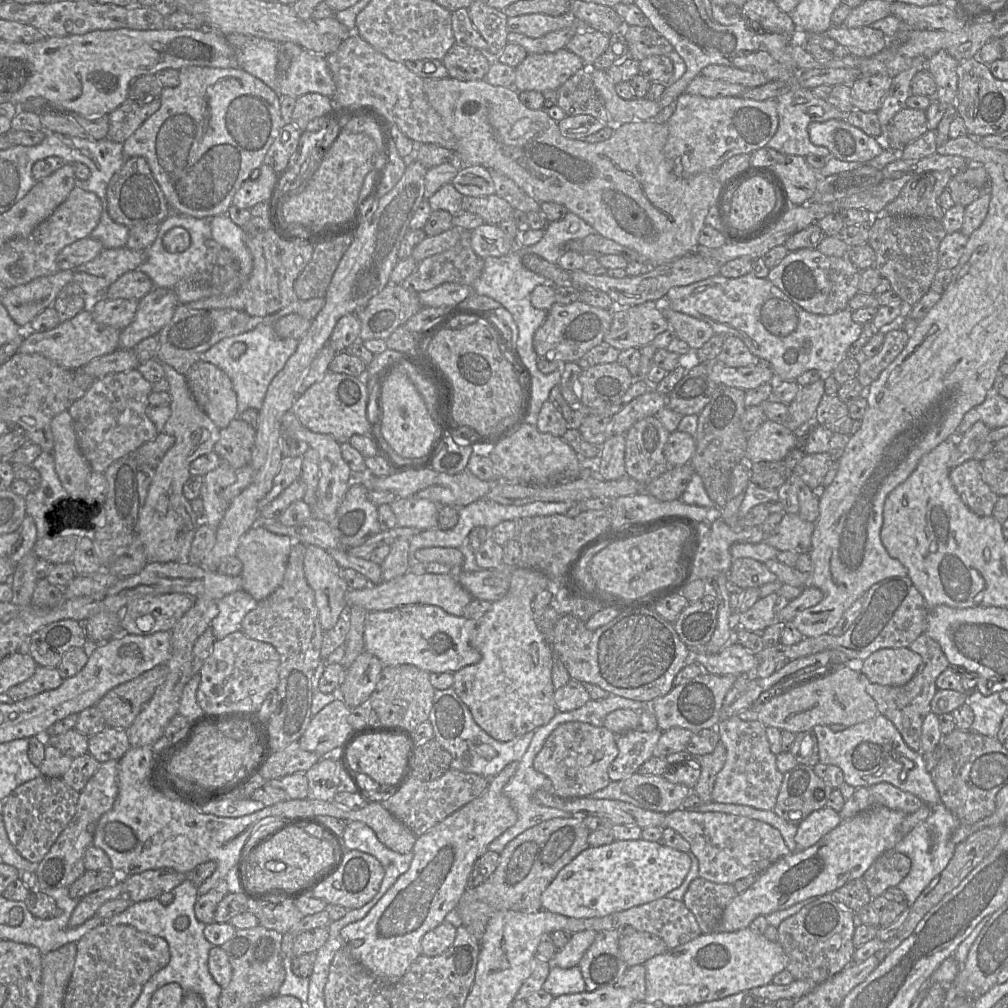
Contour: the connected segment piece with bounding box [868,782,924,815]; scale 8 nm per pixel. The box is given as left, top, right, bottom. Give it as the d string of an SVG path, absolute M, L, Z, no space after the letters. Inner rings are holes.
M880 782L868 787L879 805L909 815L919 810L924 802L915 795L903 791L888 782Z

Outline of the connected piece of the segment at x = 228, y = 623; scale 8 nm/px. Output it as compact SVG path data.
M244 590L218 599L218 614L210 624L215 639L221 640L230 633L241 631L243 618L257 606L257 603L258 601Z

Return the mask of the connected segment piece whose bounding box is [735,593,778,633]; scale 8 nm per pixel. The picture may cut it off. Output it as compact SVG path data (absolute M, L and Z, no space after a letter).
M772 593L759 598L749 610L735 617L735 628L738 627L756 633L763 632L776 618L774 605L777 597L777 593Z

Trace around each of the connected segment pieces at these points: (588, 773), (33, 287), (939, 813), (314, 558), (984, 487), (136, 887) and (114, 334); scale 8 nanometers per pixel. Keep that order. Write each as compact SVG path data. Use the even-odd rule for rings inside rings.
M579 721L566 722L548 736L534 759L534 768L551 780L556 795L562 798L586 797L611 782L608 767L618 752L616 734L606 727Z
M73 270L38 277L15 286L2 297L2 303L13 321L23 329L44 309L53 305L63 287L72 282Z
M943 803L931 807L928 818L901 838L893 850L911 859L911 868L898 888L906 895L908 906L912 906L921 892L948 865L954 855L956 844L952 841L955 830L960 826L958 818Z
M306 545L304 572L309 586L314 591L321 628L323 631L328 631L336 625L341 612L346 607L345 595L350 588L341 576L341 567L335 559L328 551L318 546Z
M970 459L950 471L950 480L965 505L978 516L992 516L998 495L982 478L982 461Z
M171 868L146 870L124 878L125 897L132 903L157 899L171 892L186 879L186 873Z
M84 304L84 309L80 313L67 321L60 322L55 328L48 331L25 330L25 336L18 352L39 353L58 365L75 371L93 359L118 349L121 330L96 322L89 309L90 304Z

